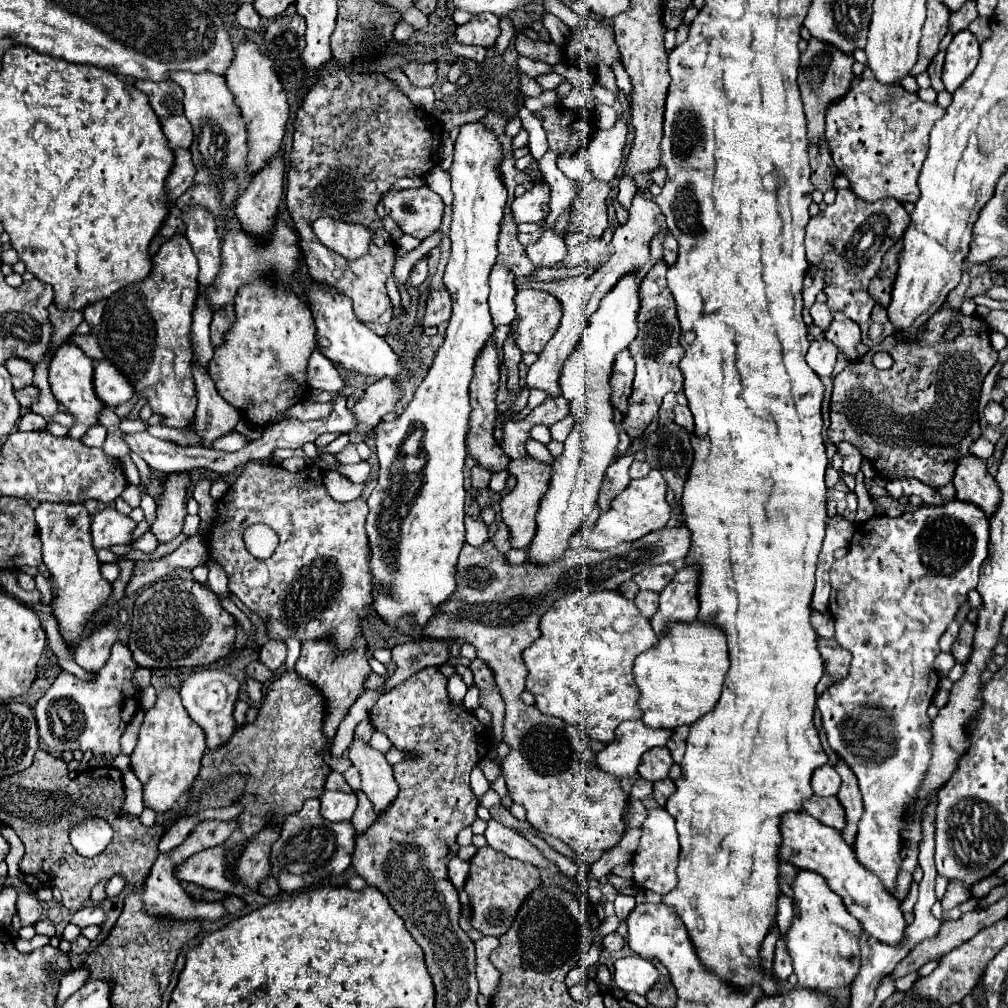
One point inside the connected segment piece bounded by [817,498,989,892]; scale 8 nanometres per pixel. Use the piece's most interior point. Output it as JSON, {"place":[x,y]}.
{"place":[894,593]}

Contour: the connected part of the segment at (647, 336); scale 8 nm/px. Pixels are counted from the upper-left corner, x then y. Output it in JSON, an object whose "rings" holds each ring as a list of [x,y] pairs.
{"rings":[[[655,264],[641,282],[641,312],[639,312],[639,336],[629,344],[631,354],[637,362],[637,372],[633,380],[633,392],[629,396],[629,410],[623,416],[623,430],[631,438],[643,436],[645,428],[657,418],[657,410],[663,402],[663,396],[667,392],[681,392],[683,390],[683,372],[679,368],[681,358],[685,356],[683,346],[679,344],[679,320],[675,310],[675,300],[669,292],[667,280],[665,280],[667,268],[663,264]]]}

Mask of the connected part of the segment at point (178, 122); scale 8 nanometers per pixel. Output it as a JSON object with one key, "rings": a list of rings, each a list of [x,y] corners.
{"rings":[[[169,116],[167,120],[161,120],[163,132],[167,136],[169,148],[177,150],[177,148],[189,148],[193,142],[193,128],[187,122],[185,116]]]}

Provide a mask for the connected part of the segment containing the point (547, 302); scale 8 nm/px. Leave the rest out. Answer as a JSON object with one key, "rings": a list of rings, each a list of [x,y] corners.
{"rings":[[[517,292],[517,316],[509,326],[517,348],[539,354],[551,340],[561,320],[561,304],[547,292]]]}

